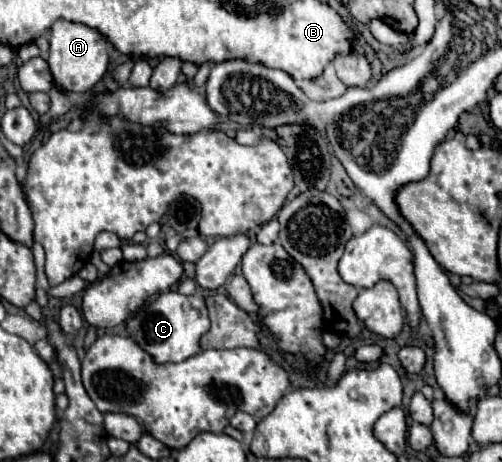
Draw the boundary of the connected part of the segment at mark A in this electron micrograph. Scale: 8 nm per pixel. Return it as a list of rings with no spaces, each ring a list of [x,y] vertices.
[[[57,20],[51,26],[49,44],[51,48],[47,62],[57,88],[61,88],[63,92],[89,92],[95,84],[103,80],[109,66],[109,56],[107,56],[107,40],[97,30],[85,24]]]

